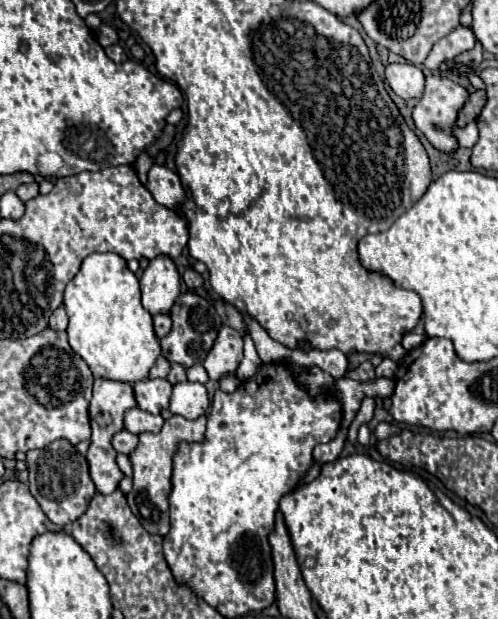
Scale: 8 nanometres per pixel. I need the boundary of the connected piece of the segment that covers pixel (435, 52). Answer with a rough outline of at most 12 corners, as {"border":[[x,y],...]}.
{"border":[[458,26],[434,44],[424,66],[436,70],[442,62],[472,50],[476,38]]}

